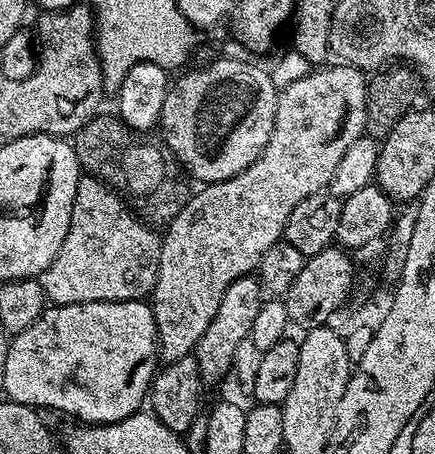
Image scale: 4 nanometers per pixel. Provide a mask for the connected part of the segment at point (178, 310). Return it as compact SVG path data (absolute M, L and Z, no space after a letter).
M333 62L330 68L327 67L318 67L299 81L280 89L275 126L263 154L259 154L247 170L235 174L235 178L204 185L200 189L202 192L195 193L193 197L190 195L183 210L179 210L179 214L175 214L173 221L164 229L159 274L151 297L162 361L178 360L196 349L199 338L203 338L203 330L211 326L211 318L215 318L215 310L219 310L219 302L223 302L223 294L227 294L227 286L250 275L258 267L264 252L271 250L284 237L291 210L295 210L303 198L326 191L347 146L351 146L355 138L366 135L366 73L340 62Z

